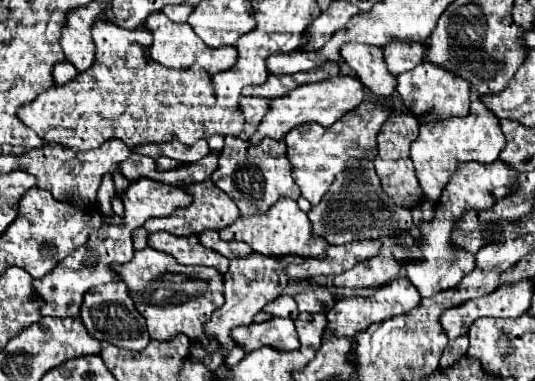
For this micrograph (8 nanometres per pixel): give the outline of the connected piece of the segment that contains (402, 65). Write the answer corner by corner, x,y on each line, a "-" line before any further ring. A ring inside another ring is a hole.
389,43
385,47
385,63
391,69
391,73
399,75
419,65
425,59
423,51
425,51
425,45
411,43
411,47
407,47
407,43

